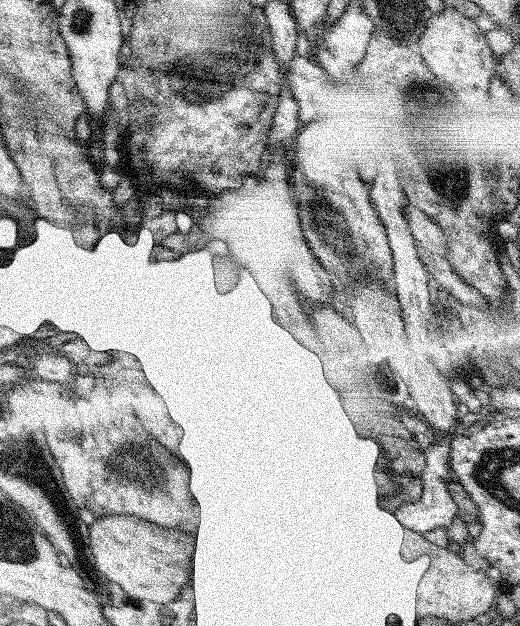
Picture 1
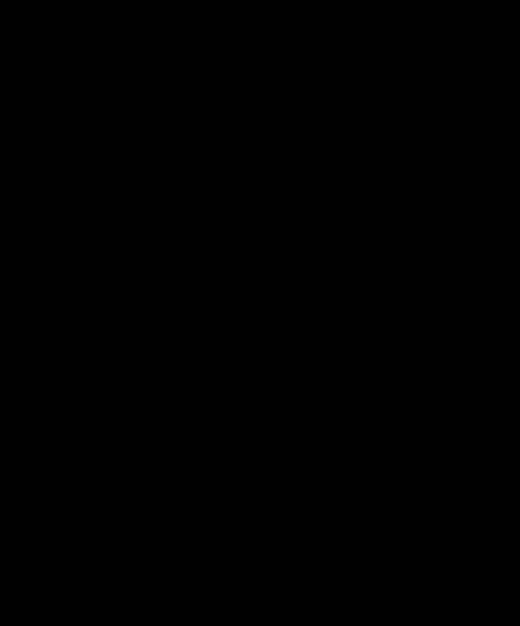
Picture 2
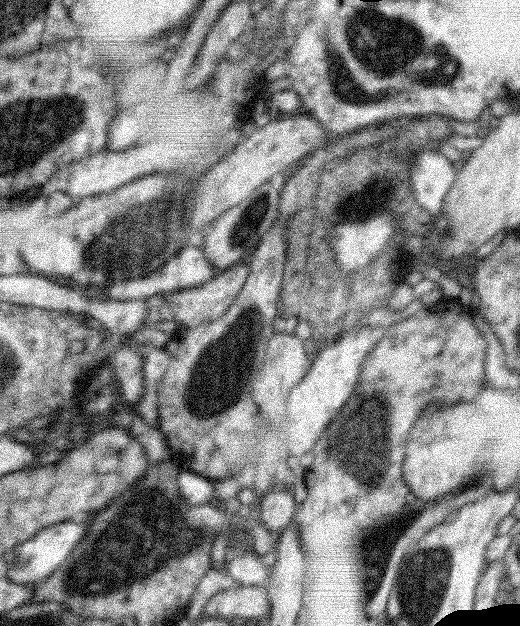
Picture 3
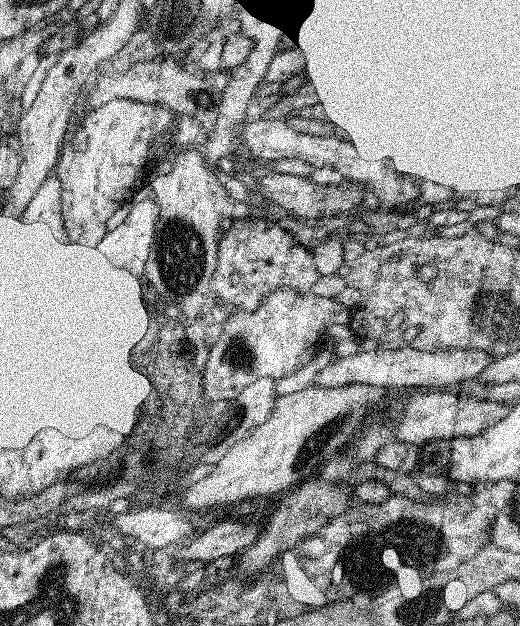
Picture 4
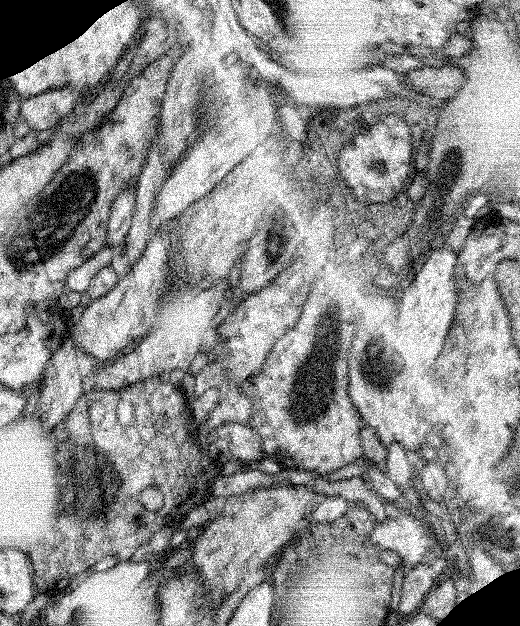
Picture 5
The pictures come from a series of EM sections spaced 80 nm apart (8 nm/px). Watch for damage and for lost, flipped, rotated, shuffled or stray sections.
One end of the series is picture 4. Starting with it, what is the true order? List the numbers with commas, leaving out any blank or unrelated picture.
4, 5, 1, 3

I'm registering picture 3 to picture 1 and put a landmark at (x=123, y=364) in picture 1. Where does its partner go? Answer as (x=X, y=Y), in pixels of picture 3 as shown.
(x=275, y=436)

